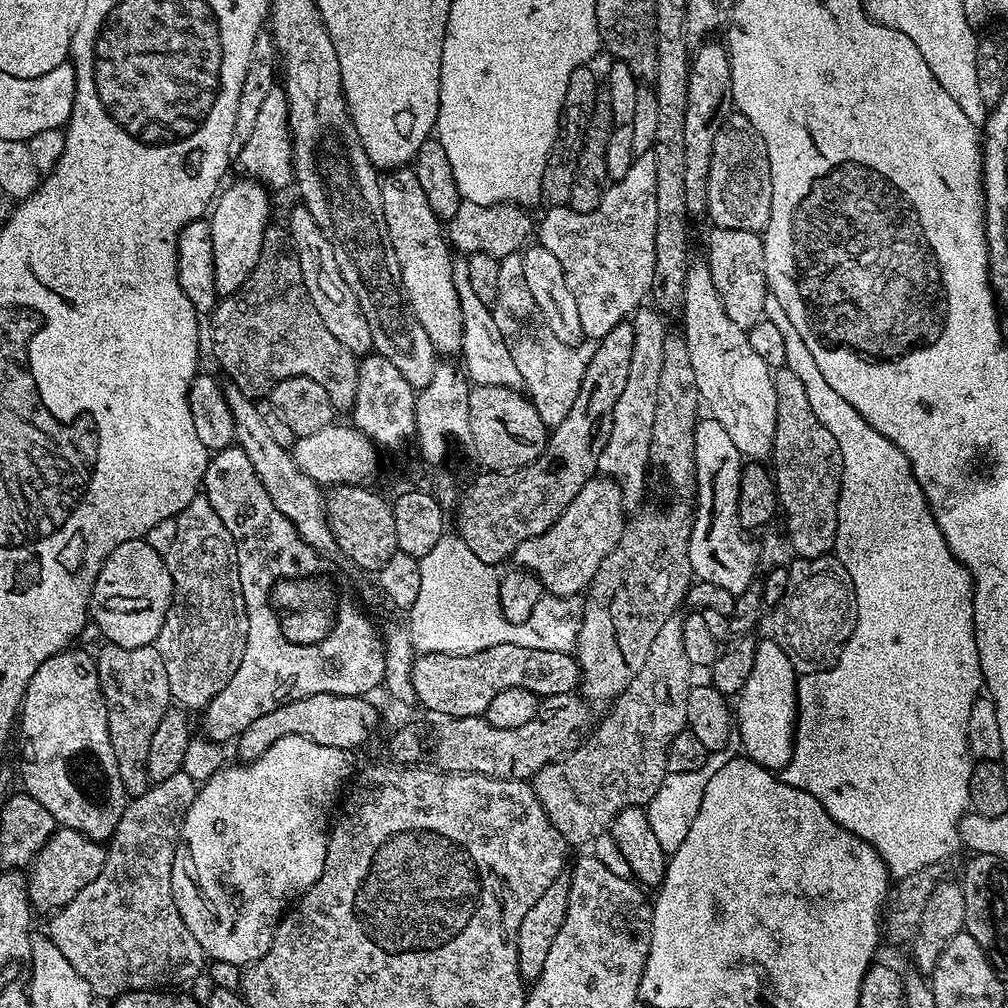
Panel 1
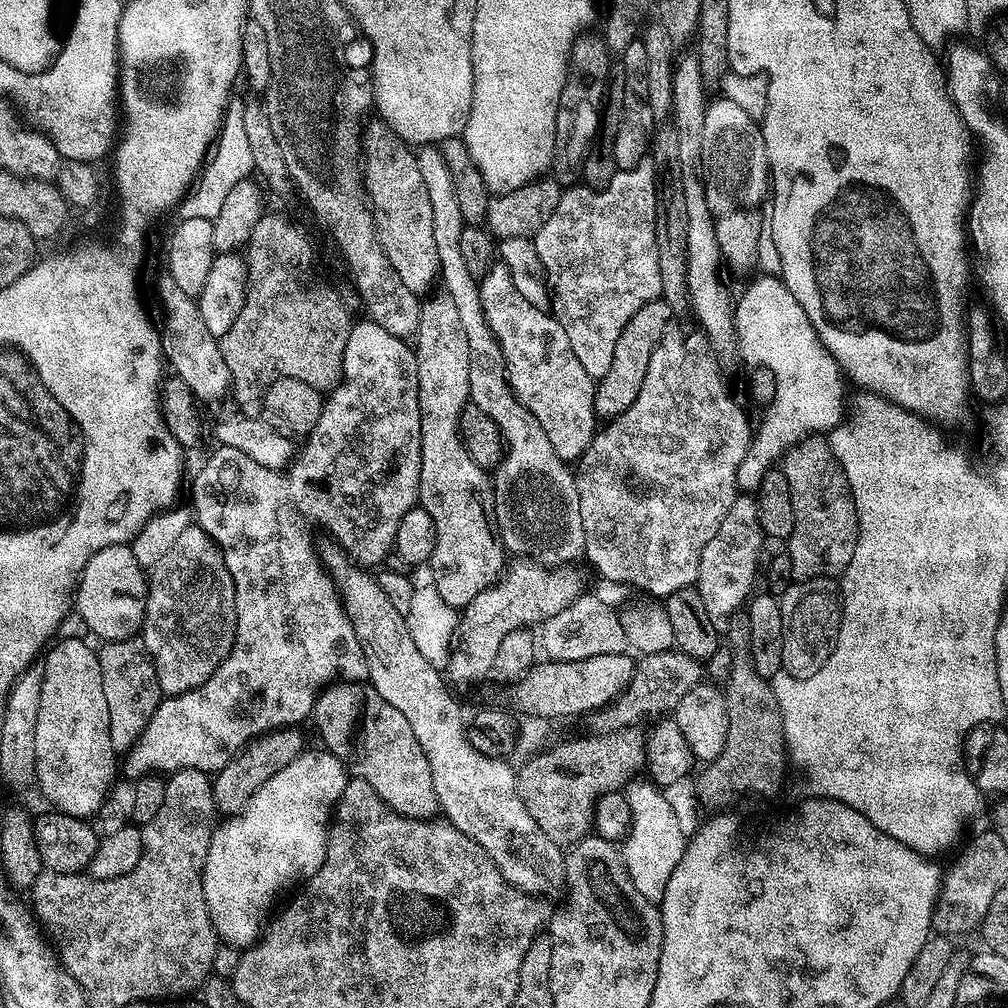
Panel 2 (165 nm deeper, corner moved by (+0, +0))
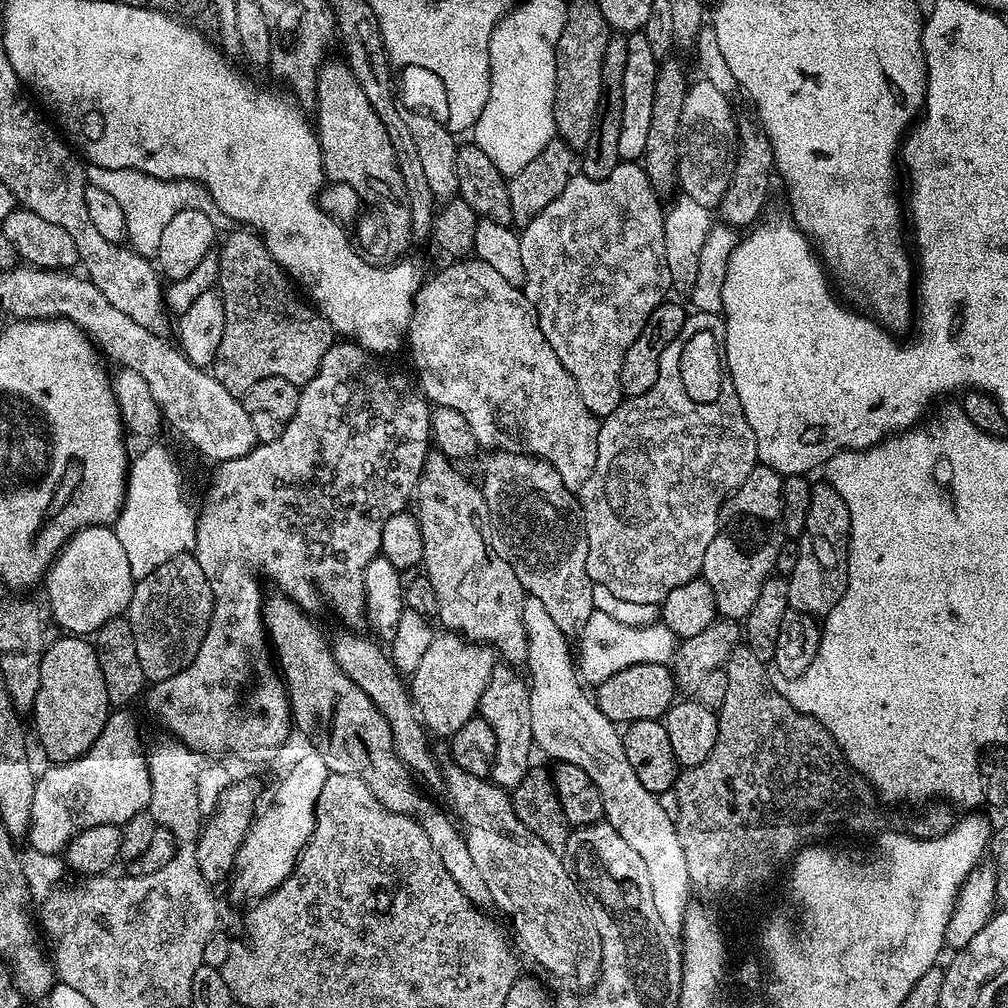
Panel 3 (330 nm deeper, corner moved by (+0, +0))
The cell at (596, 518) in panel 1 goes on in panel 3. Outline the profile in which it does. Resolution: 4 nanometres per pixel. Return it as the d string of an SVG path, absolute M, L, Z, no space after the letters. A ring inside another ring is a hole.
M447 630L441 633L441 636L440 633L433 635L422 662L418 662L418 670L410 673L410 695L425 729L433 737L451 738L458 730L462 730L462 726L466 726L468 720L477 715L482 690L486 690L486 682L490 682L490 674L497 667L498 656L487 644L469 642L463 635Z

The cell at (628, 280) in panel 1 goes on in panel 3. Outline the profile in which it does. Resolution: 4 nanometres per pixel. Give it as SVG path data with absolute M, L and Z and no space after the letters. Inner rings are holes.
M622 162L605 180L591 180L583 174L574 174L570 182L566 182L566 190L562 190L562 194L558 194L558 198L554 198L554 202L550 202L550 206L546 206L546 210L538 214L538 218L523 225L519 233L522 270L524 271L522 287L526 298L530 298L530 302L536 308L536 313L540 315L540 329L542 334L546 334L546 342L550 342L554 354L558 354L558 362L562 362L570 378L574 378L574 386L578 386L578 394L582 394L582 402L586 402L588 409L597 418L610 415L619 406L621 400L625 399L620 379L626 350L630 350L634 338L642 334L650 314L660 304L665 303L667 296L664 295L672 288L670 270L667 269L666 238L664 237L665 209L660 208L659 199L661 200L661 197L652 187L650 178L644 173L643 167L636 162Z

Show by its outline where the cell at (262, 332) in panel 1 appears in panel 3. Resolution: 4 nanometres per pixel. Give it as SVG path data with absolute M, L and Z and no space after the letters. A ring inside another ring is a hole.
M233 230L227 233L223 240L218 248L220 253L218 291L224 298L226 330L222 334L222 342L218 342L216 361L210 365L212 375L237 398L243 397L244 393L250 390L250 386L254 386L254 382L262 378L277 376L286 378L286 382L294 382L297 386L308 384L314 378L314 374L318 374L318 366L322 366L322 358L326 358L326 350L330 350L334 342L330 322L321 312L316 311L311 303L303 299L300 301L296 297L297 289L288 273L278 266L270 250L255 232Z

